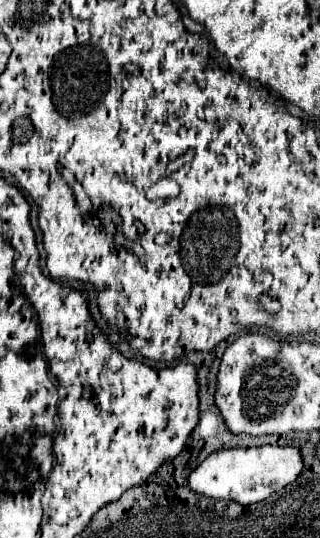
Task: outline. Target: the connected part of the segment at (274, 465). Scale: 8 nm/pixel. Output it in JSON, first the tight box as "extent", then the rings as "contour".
{"extent":[187,445,303,505],"contour":[[[265,445],[265,447],[249,447],[249,449],[223,449],[211,453],[195,471],[187,477],[189,491],[197,495],[205,495],[209,499],[227,499],[239,505],[253,505],[265,501],[285,485],[293,483],[303,469],[303,461],[299,449],[295,447],[279,447],[279,445]]]}

